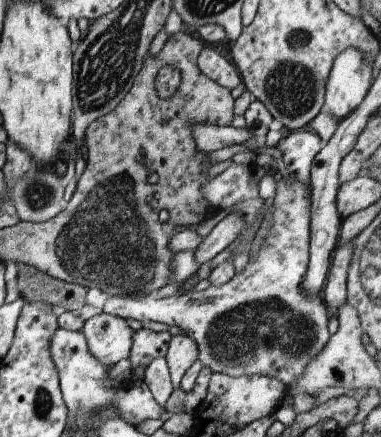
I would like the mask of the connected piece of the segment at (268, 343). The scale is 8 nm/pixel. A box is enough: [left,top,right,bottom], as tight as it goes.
[103,174,332,386]

